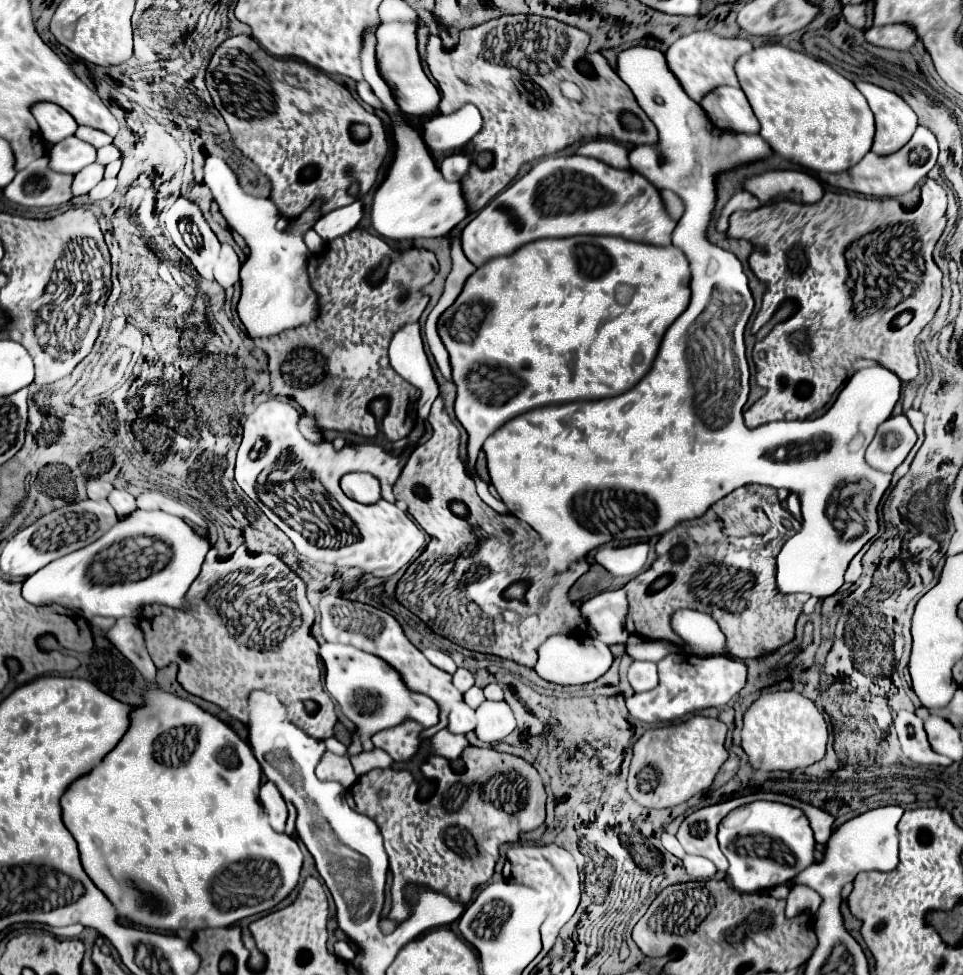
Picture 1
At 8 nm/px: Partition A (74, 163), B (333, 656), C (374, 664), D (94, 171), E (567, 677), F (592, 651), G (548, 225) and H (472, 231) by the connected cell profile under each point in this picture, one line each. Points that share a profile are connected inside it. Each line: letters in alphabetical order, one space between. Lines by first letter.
A
B C
D
E F
G H

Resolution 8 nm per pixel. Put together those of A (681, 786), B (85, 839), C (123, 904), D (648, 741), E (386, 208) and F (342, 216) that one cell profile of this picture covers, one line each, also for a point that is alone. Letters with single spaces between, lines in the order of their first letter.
A D
B C
E
F

